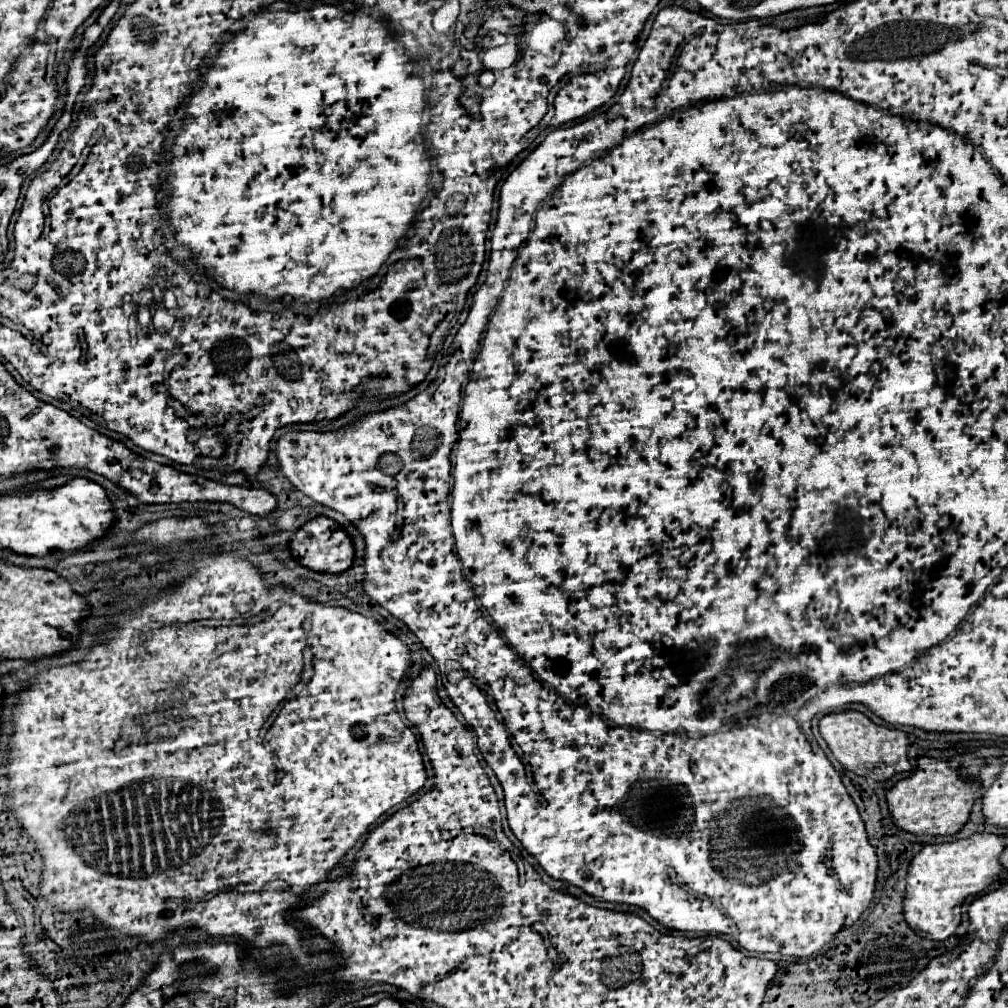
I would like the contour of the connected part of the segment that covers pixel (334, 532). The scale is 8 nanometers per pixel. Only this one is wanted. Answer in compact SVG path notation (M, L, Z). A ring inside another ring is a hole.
M314 517L304 523L290 539L290 553L300 565L318 573L342 573L352 565L354 547L348 533L328 517Z

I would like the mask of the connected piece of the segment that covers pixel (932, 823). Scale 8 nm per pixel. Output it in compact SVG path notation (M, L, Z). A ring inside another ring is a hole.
M970 753L958 755L950 761L920 757L916 763L916 771L910 777L898 781L886 793L886 801L894 825L914 835L958 833L970 817L970 809L974 805L974 793L980 789L980 783L976 783L978 773L984 763L986 763L984 759L978 759Z

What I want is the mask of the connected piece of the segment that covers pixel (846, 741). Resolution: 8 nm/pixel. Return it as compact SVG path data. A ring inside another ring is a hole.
M840 711L824 715L820 719L820 735L828 743L828 749L840 761L840 765L860 777L886 781L896 773L912 769L908 763L908 735L898 729L880 727L858 711Z

